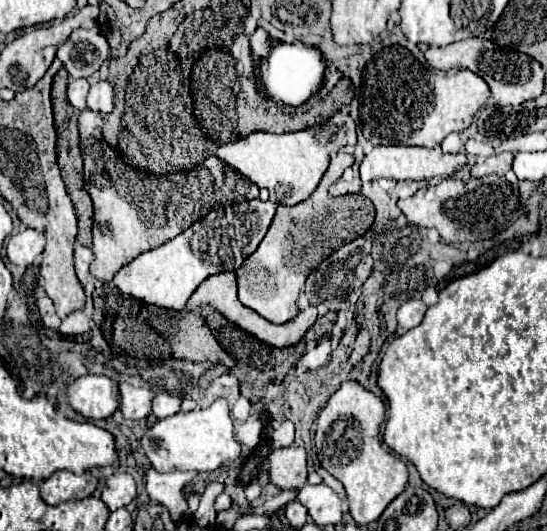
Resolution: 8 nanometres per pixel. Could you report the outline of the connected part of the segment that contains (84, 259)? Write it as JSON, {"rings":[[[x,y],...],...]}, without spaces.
{"rings":[[[76,243],[76,247],[74,247],[74,265],[76,265],[76,275],[78,275],[78,279],[80,279],[82,283],[84,283],[86,277],[90,275],[90,273],[88,273],[88,265],[92,263],[92,259],[94,259],[92,249]]]}

